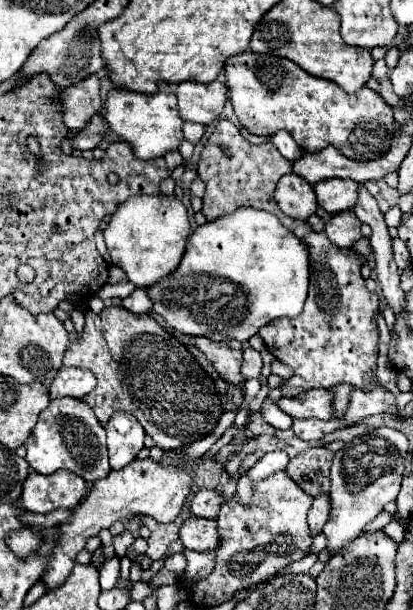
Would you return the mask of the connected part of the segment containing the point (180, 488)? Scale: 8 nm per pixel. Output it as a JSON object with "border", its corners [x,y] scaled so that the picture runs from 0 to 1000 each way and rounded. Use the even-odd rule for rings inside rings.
{"border":[[[327,752],[288,772],[269,772],[254,785],[225,792],[211,815],[177,834],[177,851],[148,857],[148,880],[128,903],[128,916],[104,939],[104,952],[119,966],[143,962],[182,926],[182,913],[206,900],[215,880],[235,877],[245,867],[264,867],[278,854],[308,851],[317,844],[361,844],[385,857],[414,857],[448,825],[462,798],[462,779],[429,766],[395,766],[366,752]]]}

